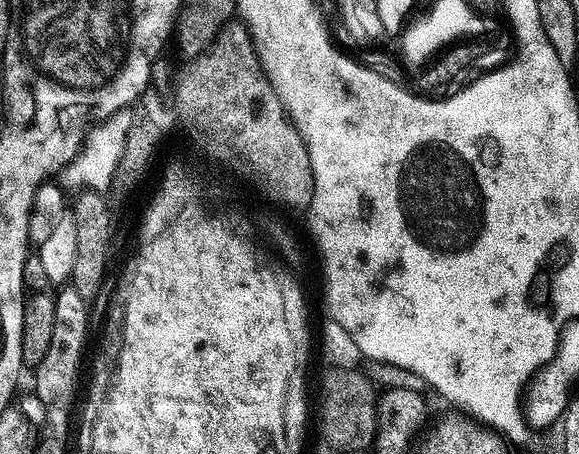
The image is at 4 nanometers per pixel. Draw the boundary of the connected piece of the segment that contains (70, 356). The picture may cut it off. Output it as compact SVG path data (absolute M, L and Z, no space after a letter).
M61 287L56 290L55 296L53 297L53 306L55 307L55 331L51 331L51 347L47 347L47 355L43 355L43 363L39 363L35 367L35 373L37 378L34 379L33 385L35 388L35 395L41 400L42 405L46 407L52 407L52 405L69 405L73 401L73 396L77 393L77 376L81 373L81 356L87 353L87 347L85 351L85 340L89 337L89 308L90 306L85 302L84 299L79 295L79 291L75 291L71 287Z

